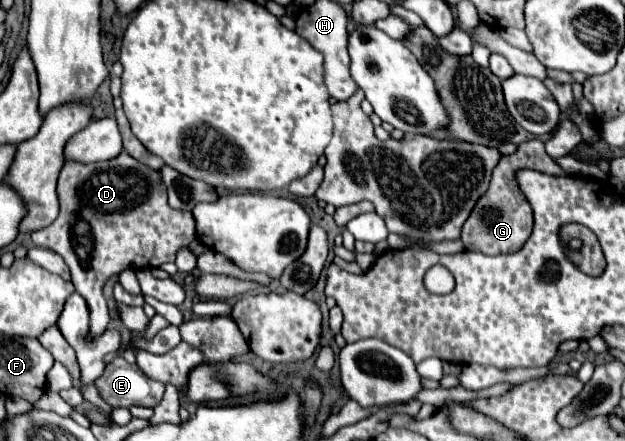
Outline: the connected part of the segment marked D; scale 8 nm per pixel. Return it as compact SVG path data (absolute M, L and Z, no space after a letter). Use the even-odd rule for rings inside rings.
M126 151L102 163L66 163L58 177L60 213L56 221L32 233L34 245L52 249L70 267L76 291L90 307L90 337L108 327L108 307L102 289L120 271L152 269L174 261L176 251L196 239L194 217L168 205L158 171L132 159Z

